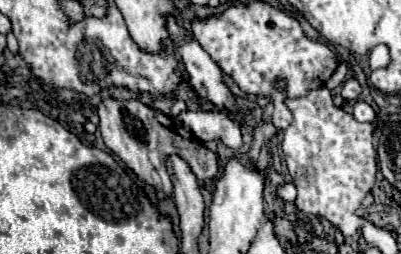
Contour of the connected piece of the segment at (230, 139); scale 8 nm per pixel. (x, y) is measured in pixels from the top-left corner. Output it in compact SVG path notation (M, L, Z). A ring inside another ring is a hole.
M184 110L180 116L176 116L176 120L182 122L182 126L202 142L220 138L232 150L242 148L240 124L234 122L234 118L230 118L230 114L222 110L214 110L214 112Z

